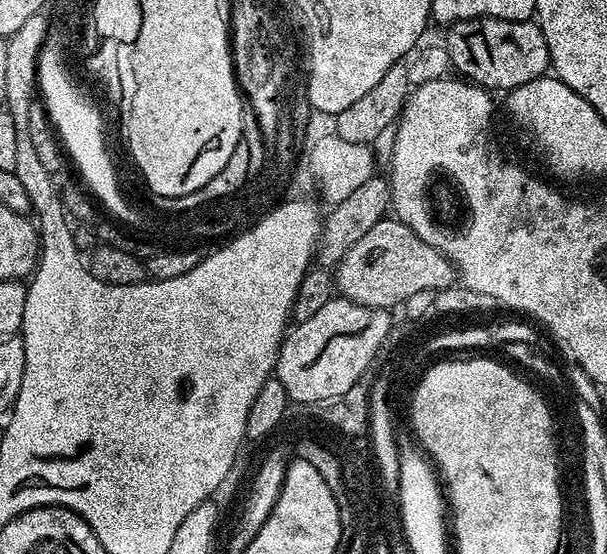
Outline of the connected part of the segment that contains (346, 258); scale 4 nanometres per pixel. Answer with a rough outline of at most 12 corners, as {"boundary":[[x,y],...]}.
{"boundary":[[382,219],[343,249],[338,296],[394,310],[457,270],[408,225]]}

